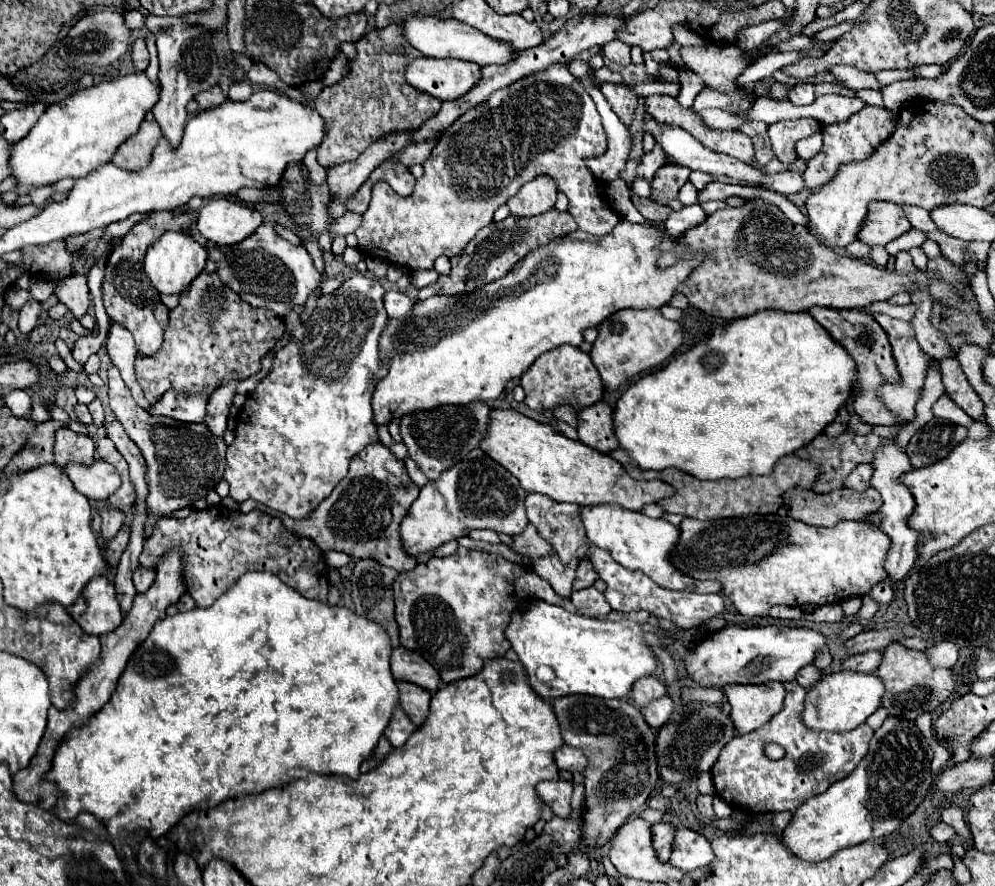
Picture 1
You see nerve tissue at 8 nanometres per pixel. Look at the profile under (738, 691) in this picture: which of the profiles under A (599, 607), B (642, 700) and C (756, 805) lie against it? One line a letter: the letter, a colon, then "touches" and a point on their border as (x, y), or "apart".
A: apart
B: apart
C: touches (771, 717)

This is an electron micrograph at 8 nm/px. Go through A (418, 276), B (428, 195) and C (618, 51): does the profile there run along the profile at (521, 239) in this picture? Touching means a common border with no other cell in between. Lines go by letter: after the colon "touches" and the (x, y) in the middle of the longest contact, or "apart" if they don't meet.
A: touches (428, 284)
B: touches (472, 238)
C: apart

